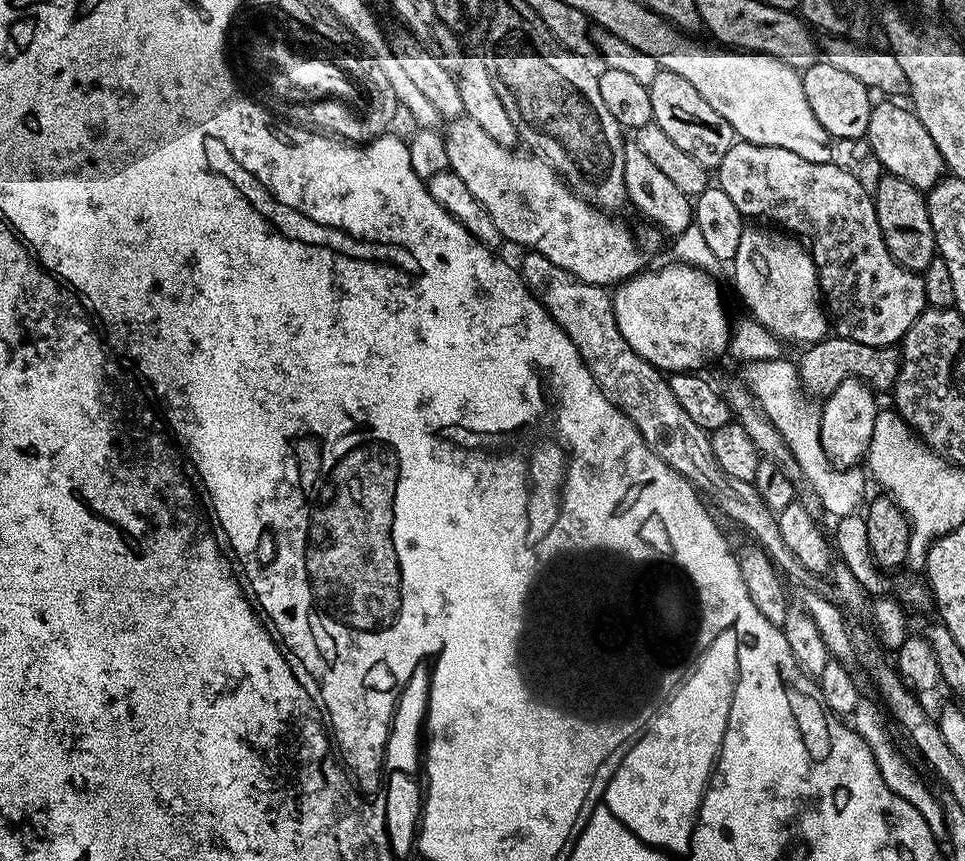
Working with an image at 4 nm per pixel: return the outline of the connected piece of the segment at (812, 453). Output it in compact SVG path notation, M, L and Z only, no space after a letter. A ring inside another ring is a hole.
M746 316L739 322L738 329L735 327L731 333L729 351L731 355L752 360L743 368L740 379L754 394L763 412L770 418L771 424L787 442L788 449L798 462L801 477L805 481L808 480L809 489L818 494L821 509L832 514L834 518L855 515L859 511L858 506L861 507L864 502L862 494L866 482L868 483L867 477L862 476L863 471L859 467L836 469L826 458L821 444L820 408L802 389L797 365L793 361L791 363L780 358L761 358L766 350L776 346L775 340L772 332L767 331L752 317Z

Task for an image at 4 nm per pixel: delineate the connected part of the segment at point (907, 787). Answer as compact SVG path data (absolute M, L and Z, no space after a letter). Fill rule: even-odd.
M861 698L850 715L851 727L855 728L856 733L870 746L870 750L878 762L878 770L882 770L882 778L886 782L886 786L890 786L890 790L894 794L898 794L898 798L906 798L906 802L910 802L910 806L914 806L914 810L918 810L918 814L922 814L922 818L926 818L926 826L930 826L934 838L938 842L943 841L948 834L948 827L944 821L943 803L932 797L932 792L924 785L923 778L908 765L907 758L896 749L895 742L888 737L888 732L884 729L885 713L882 711L881 705L876 704L871 704L868 698Z

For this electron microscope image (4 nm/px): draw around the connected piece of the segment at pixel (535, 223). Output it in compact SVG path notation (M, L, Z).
M452 118L447 121L448 132L444 136L448 166L451 172L458 174L467 188L474 193L474 198L486 206L490 218L494 218L494 226L498 226L501 237L505 241L513 240L521 244L521 249L531 250L550 258L554 266L562 266L574 278L587 284L616 286L625 280L631 280L638 272L645 271L648 256L636 236L611 212L596 208L590 202L574 194L571 188L560 179L560 176L535 154L524 150L513 150L494 142L478 122L467 118Z

